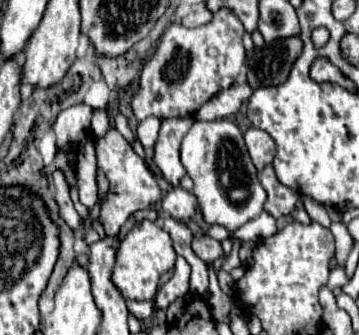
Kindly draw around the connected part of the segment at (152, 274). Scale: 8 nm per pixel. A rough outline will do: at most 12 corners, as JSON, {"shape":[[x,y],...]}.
{"shape":[[141,221],[121,241],[111,279],[151,299],[173,269],[169,233]]}

